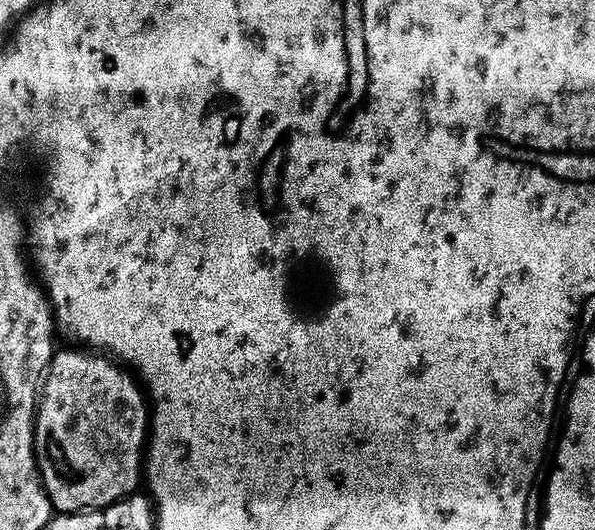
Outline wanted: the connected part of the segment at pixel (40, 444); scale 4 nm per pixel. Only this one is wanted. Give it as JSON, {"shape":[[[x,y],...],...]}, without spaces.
{"shape":[[[80,347],[68,348],[72,349],[57,348],[53,352],[48,371],[42,378],[34,447],[36,466],[53,510],[56,513],[83,513],[85,509],[104,509],[141,488],[150,432],[150,401],[141,382],[113,358]]]}

